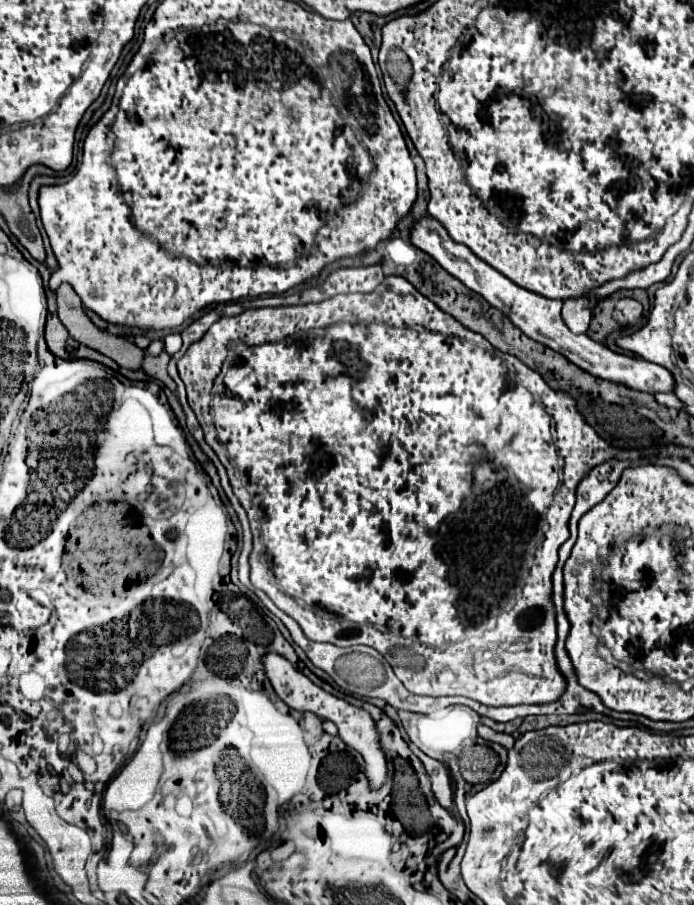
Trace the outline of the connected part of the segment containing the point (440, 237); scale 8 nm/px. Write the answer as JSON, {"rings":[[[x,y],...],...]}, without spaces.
{"rings":[[[424,214],[422,218],[418,218],[418,222],[414,222],[414,226],[410,228],[410,242],[416,248],[420,248],[422,252],[430,254],[442,268],[446,268],[454,278],[464,282],[470,290],[484,296],[490,304],[494,304],[500,312],[504,312],[526,336],[530,336],[532,340],[564,354],[570,362],[574,362],[582,370],[586,370],[586,372],[590,372],[590,374],[594,374],[602,380],[620,382],[620,384],[626,384],[634,390],[648,392],[648,394],[674,392],[674,378],[666,368],[652,364],[652,362],[646,362],[642,358],[616,354],[616,352],[608,350],[604,344],[588,338],[586,334],[572,334],[568,330],[568,326],[562,322],[562,316],[560,316],[562,300],[548,300],[548,298],[542,298],[542,296],[538,296],[530,290],[516,286],[506,276],[502,276],[498,270],[494,270],[490,264],[480,260],[468,246],[454,242],[450,238],[450,234],[446,232],[446,228],[436,218],[432,218],[430,214]]]}

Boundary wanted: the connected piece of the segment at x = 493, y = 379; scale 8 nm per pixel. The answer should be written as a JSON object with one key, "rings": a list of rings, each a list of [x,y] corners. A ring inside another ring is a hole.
{"rings":[[[388,276],[382,280],[382,284],[374,290],[374,292],[366,292],[366,294],[338,294],[332,296],[328,300],[322,302],[310,302],[310,304],[302,304],[302,306],[278,306],[278,308],[250,308],[244,310],[238,316],[224,316],[218,322],[214,322],[210,326],[210,330],[198,340],[194,342],[186,354],[178,360],[178,372],[182,382],[186,384],[186,392],[188,392],[188,404],[194,410],[202,430],[204,430],[204,438],[206,444],[212,446],[212,450],[216,452],[216,456],[220,458],[220,462],[224,464],[228,478],[230,478],[230,486],[234,490],[234,494],[238,496],[240,504],[244,506],[248,520],[250,520],[250,528],[252,534],[260,534],[254,538],[252,544],[252,552],[250,552],[250,582],[264,590],[266,596],[288,616],[292,616],[302,632],[306,634],[306,638],[314,640],[314,642],[330,642],[334,646],[352,646],[352,644],[366,644],[372,646],[374,650],[378,650],[386,662],[392,664],[394,674],[398,676],[398,680],[406,686],[406,690],[410,690],[412,694],[420,694],[420,696],[466,696],[472,700],[478,700],[480,704],[486,706],[516,706],[516,704],[544,704],[544,702],[554,702],[560,698],[560,694],[566,688],[566,680],[564,676],[556,670],[556,662],[554,662],[554,644],[556,644],[556,622],[554,622],[554,606],[552,606],[552,598],[550,598],[550,578],[558,560],[558,546],[570,536],[568,532],[568,518],[570,512],[574,508],[574,492],[578,482],[600,462],[606,462],[610,458],[628,458],[628,450],[622,450],[618,446],[610,446],[604,438],[600,438],[594,428],[582,418],[582,414],[578,414],[578,408],[574,406],[574,398],[570,398],[568,394],[562,394],[562,390],[554,390],[548,386],[548,382],[532,368],[528,368],[524,362],[520,362],[516,356],[504,354],[500,350],[494,350],[494,346],[490,346],[486,342],[486,338],[482,338],[480,334],[466,330],[456,318],[452,318],[450,314],[442,312],[438,306],[434,306],[434,302],[430,302],[426,296],[418,294],[418,290],[402,276]],[[474,452],[476,452],[476,460],[480,460],[482,456],[486,456],[486,506],[474,506],[476,496],[474,496],[474,488],[472,488],[472,478],[474,478]],[[546,510],[552,510],[552,524],[548,520]],[[508,542],[510,542],[510,572],[524,572],[524,578],[516,578],[510,574],[510,588],[508,588]],[[540,550],[544,564],[542,564],[542,572],[538,568],[538,578],[532,578],[530,570],[534,566],[534,552]]]}

